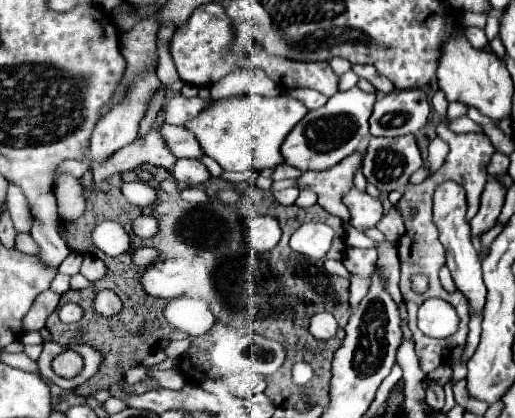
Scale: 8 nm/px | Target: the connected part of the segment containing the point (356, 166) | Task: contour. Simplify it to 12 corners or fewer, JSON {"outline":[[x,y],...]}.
{"outline":[[365,153],[327,171],[307,171],[299,189],[317,193],[325,211],[349,223],[343,195],[353,187]]}

